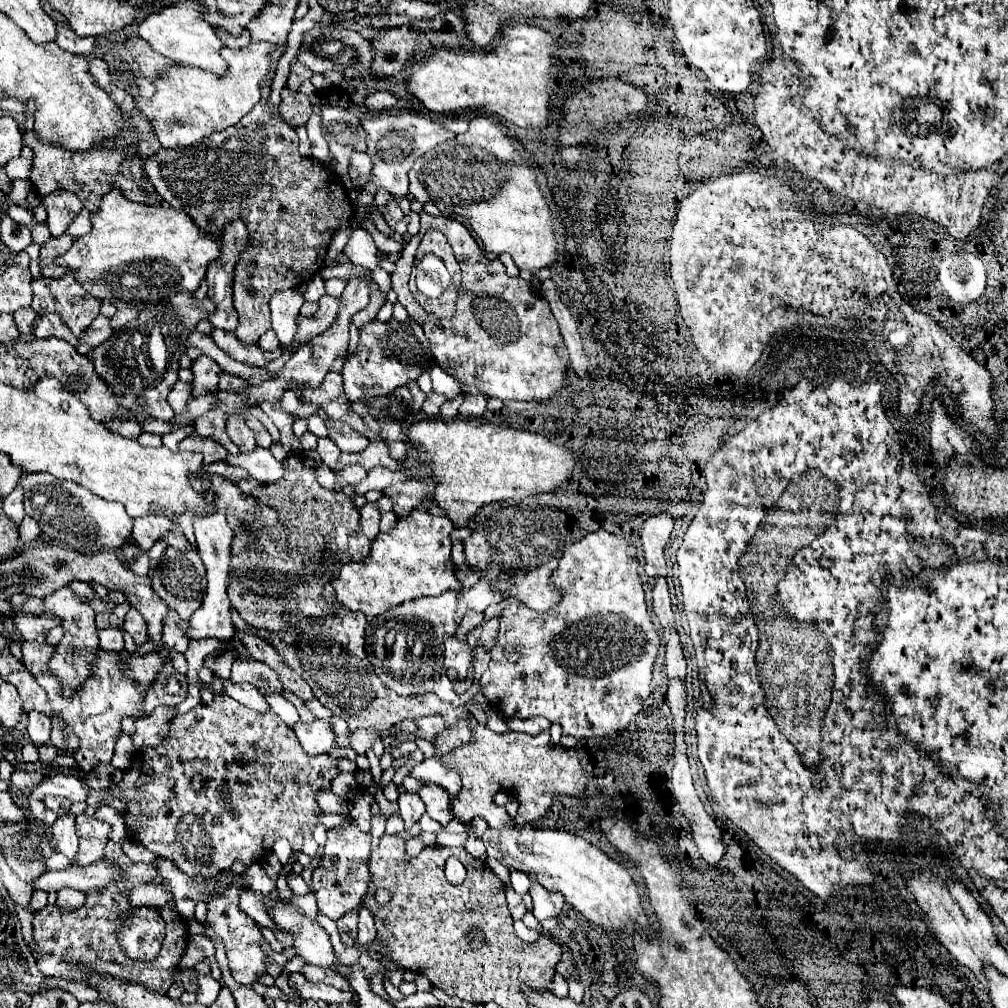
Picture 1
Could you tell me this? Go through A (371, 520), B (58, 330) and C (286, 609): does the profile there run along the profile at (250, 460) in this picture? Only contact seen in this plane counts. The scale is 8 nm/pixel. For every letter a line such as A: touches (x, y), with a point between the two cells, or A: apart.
A: apart
B: apart
C: touches (276, 481)

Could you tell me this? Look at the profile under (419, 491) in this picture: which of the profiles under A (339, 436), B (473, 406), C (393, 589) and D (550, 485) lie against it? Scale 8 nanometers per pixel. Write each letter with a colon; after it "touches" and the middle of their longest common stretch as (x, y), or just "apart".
A: apart
B: apart
C: touches (411, 510)
D: touches (435, 487)

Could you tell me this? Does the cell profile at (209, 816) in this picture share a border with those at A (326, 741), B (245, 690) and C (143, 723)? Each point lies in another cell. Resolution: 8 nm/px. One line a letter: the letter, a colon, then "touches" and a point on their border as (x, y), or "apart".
A: touches (303, 747)
B: touches (244, 705)
C: touches (162, 739)

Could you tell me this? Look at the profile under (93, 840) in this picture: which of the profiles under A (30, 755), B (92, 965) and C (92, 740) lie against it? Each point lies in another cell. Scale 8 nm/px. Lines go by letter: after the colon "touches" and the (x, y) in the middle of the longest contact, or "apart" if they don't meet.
A: apart
B: touches (103, 850)
C: apart

